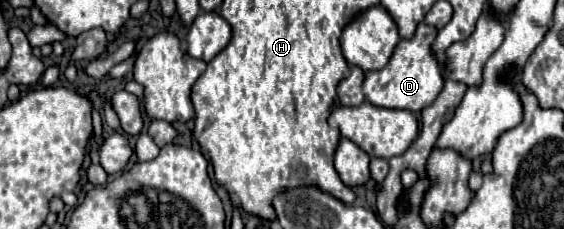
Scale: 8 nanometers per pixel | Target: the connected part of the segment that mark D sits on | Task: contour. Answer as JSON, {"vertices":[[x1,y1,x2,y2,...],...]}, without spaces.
{"vertices":[[419,24,417,32,411,40,399,40,387,66,365,74,365,82,363,82,365,100,371,102,373,106,401,108,401,110,409,110,409,112,421,112,423,108,431,106,435,102,435,98,439,96,439,92,443,90,441,66,431,50,437,32,439,30,435,26]]}

